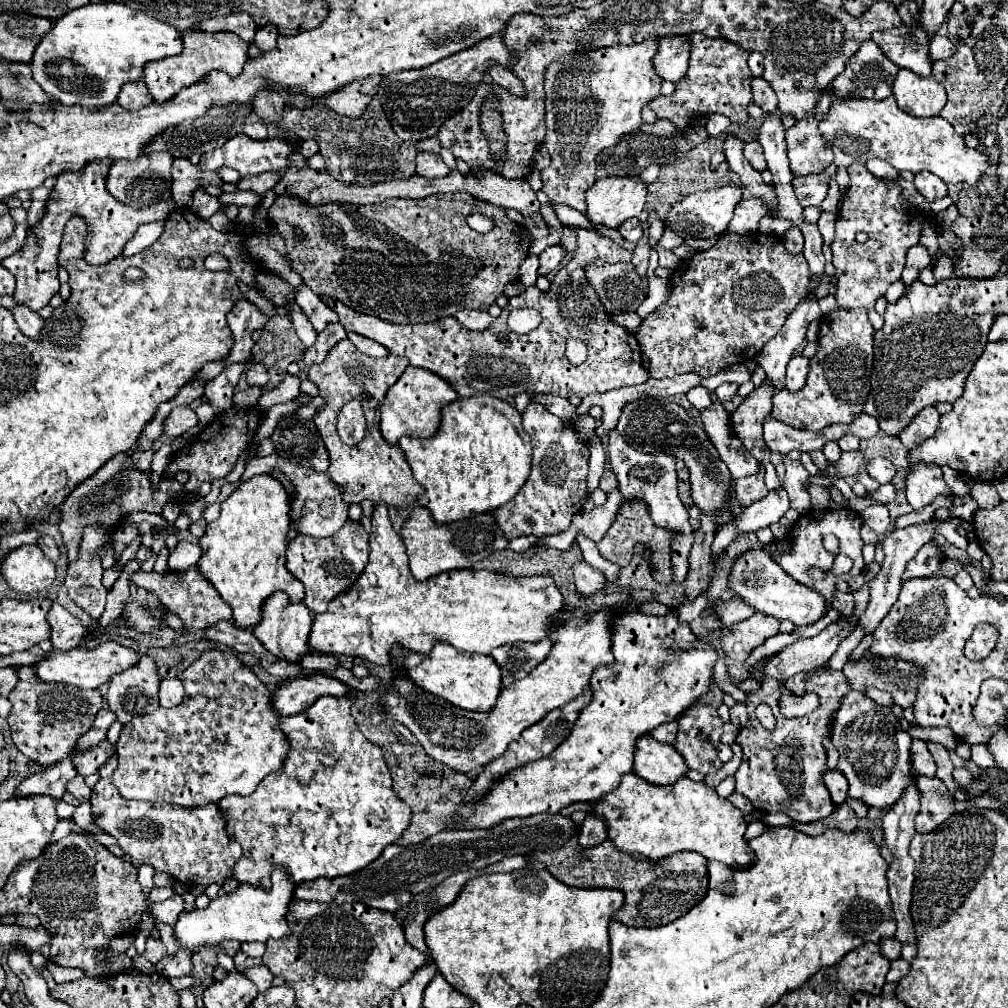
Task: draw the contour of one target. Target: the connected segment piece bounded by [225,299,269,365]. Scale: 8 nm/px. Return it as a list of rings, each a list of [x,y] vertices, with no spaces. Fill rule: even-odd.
[[[239,299],[233,305],[233,309],[227,315],[227,323],[235,337],[235,345],[229,353],[229,357],[225,359],[225,365],[231,365],[235,361],[247,361],[251,357],[251,347],[253,347],[251,333],[255,329],[265,327],[267,321],[269,319],[247,299]]]

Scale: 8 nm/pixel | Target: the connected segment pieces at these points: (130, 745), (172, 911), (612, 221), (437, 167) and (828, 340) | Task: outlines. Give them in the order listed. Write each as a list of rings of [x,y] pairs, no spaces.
[[[205,651],[179,679],[187,691],[187,699],[179,707],[159,707],[159,711],[135,717],[123,727],[117,741],[119,767],[111,781],[125,799],[171,803],[187,809],[217,803],[227,795],[251,795],[271,771],[279,771],[287,755],[287,739],[279,731],[279,715],[269,703],[271,691],[229,651]]]
[[[173,895],[163,903],[155,903],[151,905],[151,915],[167,925],[175,925],[179,913],[185,909],[185,901],[181,899],[181,895]]]
[[[641,177],[597,179],[587,191],[587,217],[617,229],[623,221],[641,215],[645,195],[647,183]]]
[[[419,153],[417,155],[417,175],[437,179],[437,177],[449,175],[449,169],[447,169],[447,165],[443,163],[443,159],[439,155]]]
[[[835,309],[819,321],[817,353],[809,361],[807,383],[797,395],[781,391],[773,397],[771,417],[795,429],[821,431],[833,423],[851,423],[869,395],[869,375],[873,369],[873,335],[875,329],[865,309]]]

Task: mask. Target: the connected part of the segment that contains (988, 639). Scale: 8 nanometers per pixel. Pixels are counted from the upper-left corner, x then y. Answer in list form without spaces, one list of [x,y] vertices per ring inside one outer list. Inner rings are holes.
[[[989,623],[977,625],[965,645],[967,659],[971,659],[971,661],[985,659],[993,651],[993,647],[997,645],[997,637],[999,637],[999,631],[993,625],[989,625]]]

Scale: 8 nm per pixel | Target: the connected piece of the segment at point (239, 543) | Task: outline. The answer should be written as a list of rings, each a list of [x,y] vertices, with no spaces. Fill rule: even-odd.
[[[259,475],[241,483],[223,503],[217,521],[207,523],[199,539],[201,559],[199,573],[219,591],[233,609],[231,621],[239,629],[253,629],[261,621],[263,601],[275,591],[285,591],[289,603],[299,603],[305,595],[303,583],[285,567],[285,547],[289,531],[289,495],[285,487],[269,477]]]

